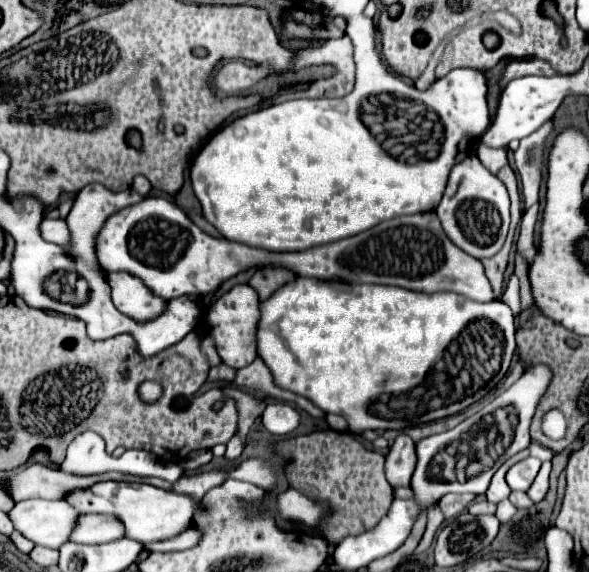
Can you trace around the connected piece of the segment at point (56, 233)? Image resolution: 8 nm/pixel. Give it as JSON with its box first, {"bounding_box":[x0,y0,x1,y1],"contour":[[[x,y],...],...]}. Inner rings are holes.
{"bounding_box":[41,218,69,246],"contour":[[[45,218],[41,222],[41,236],[43,236],[43,240],[49,240],[49,242],[55,242],[61,246],[69,244],[69,230],[67,230],[65,220],[47,220]]]}

